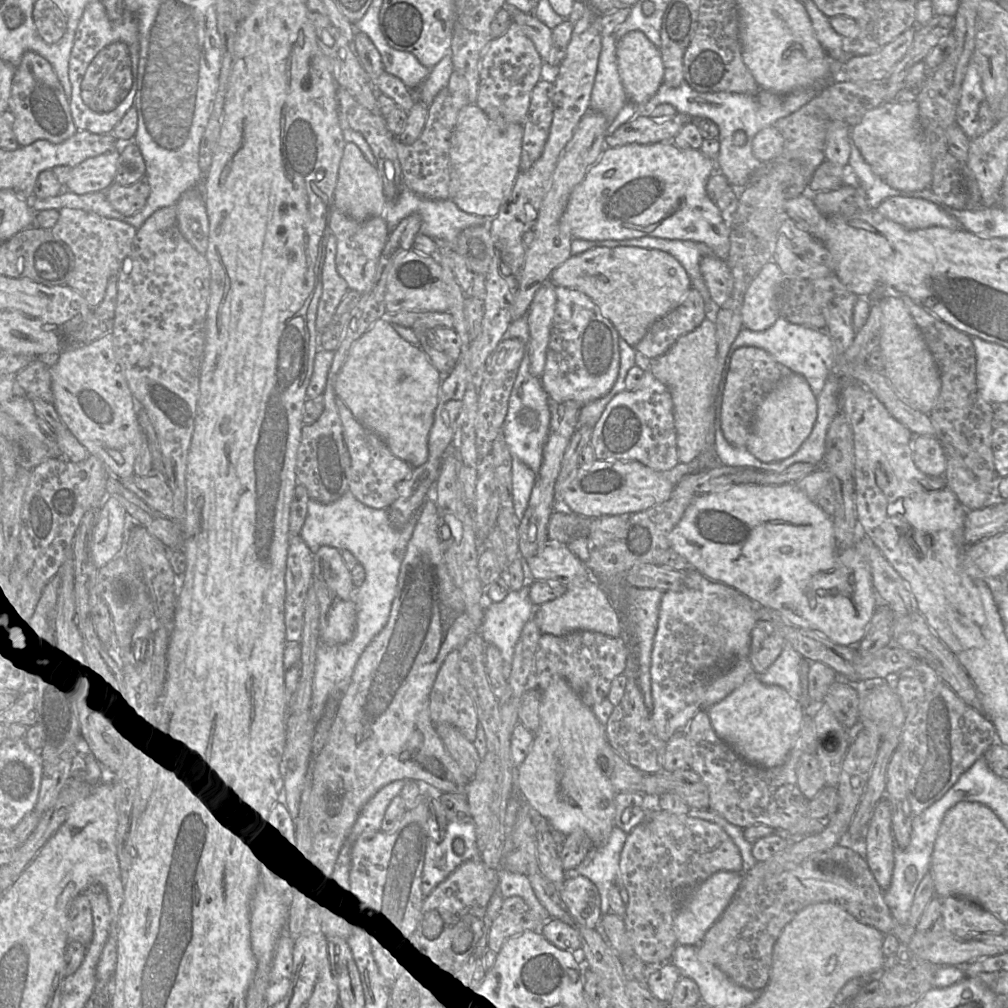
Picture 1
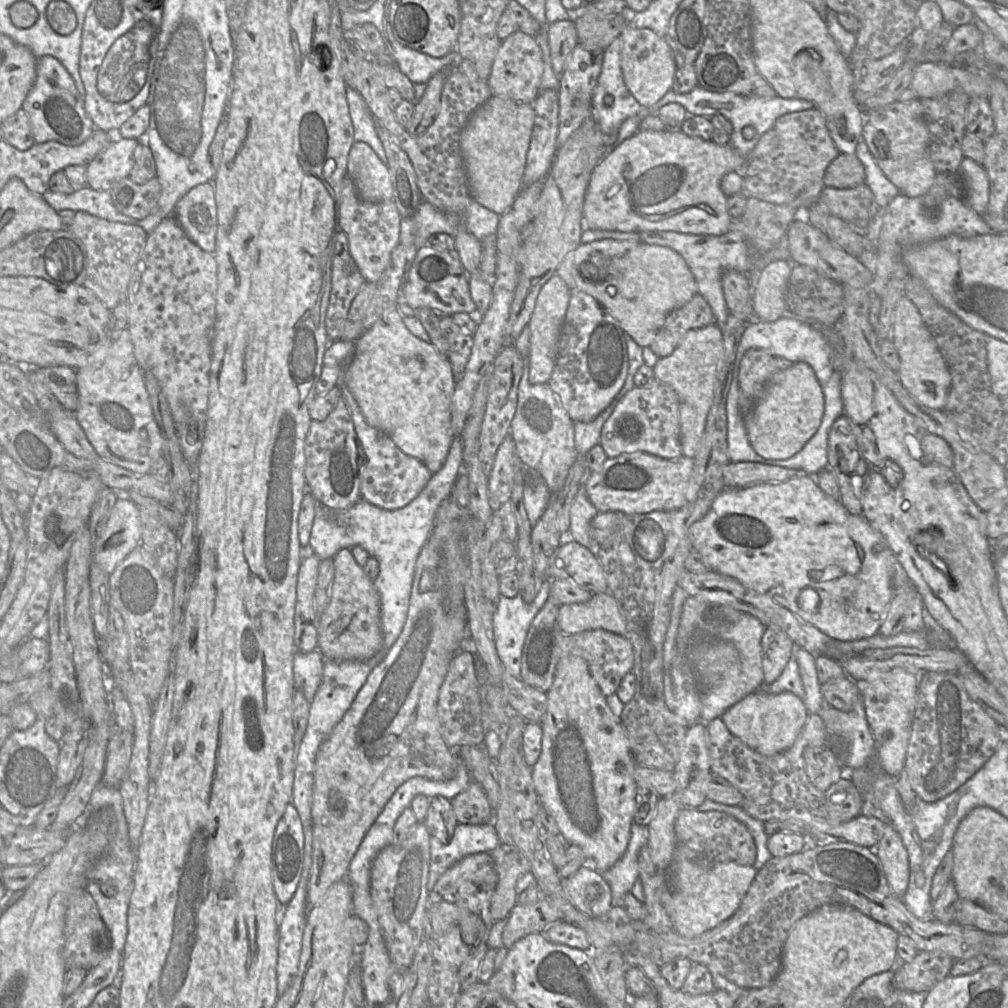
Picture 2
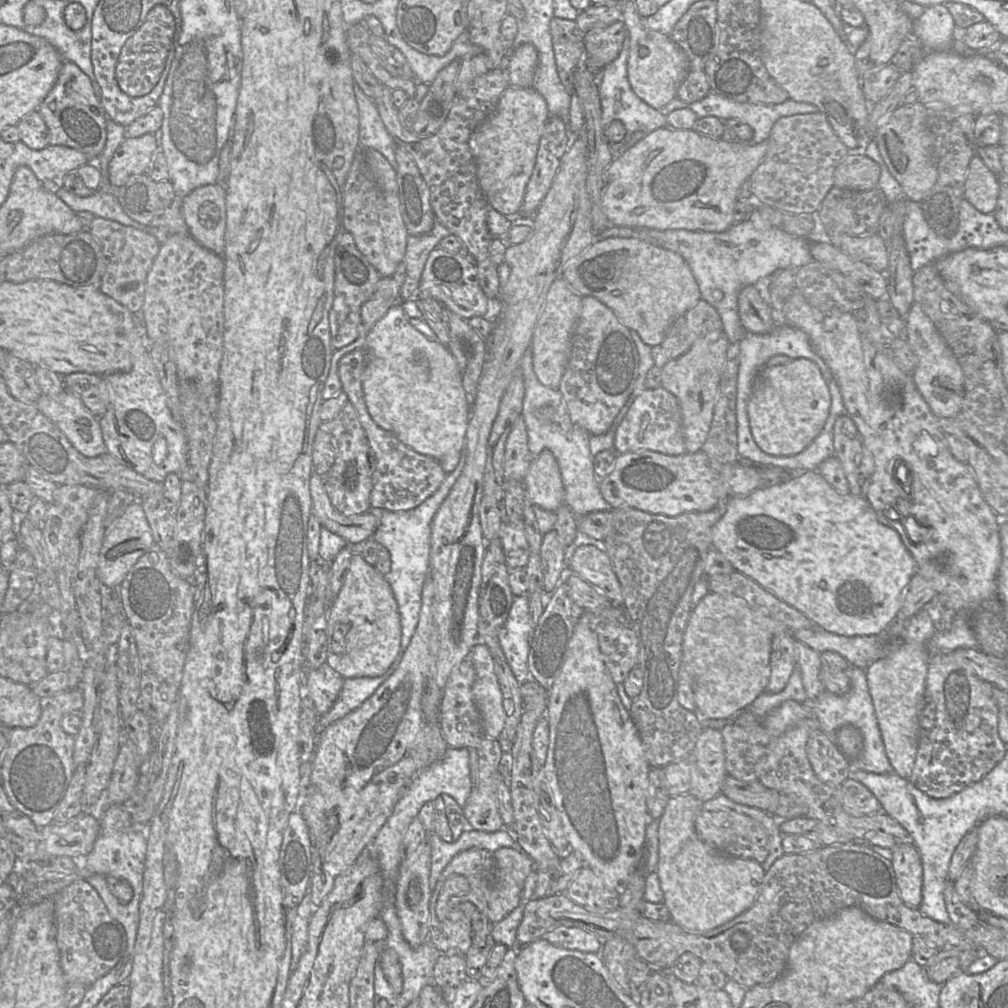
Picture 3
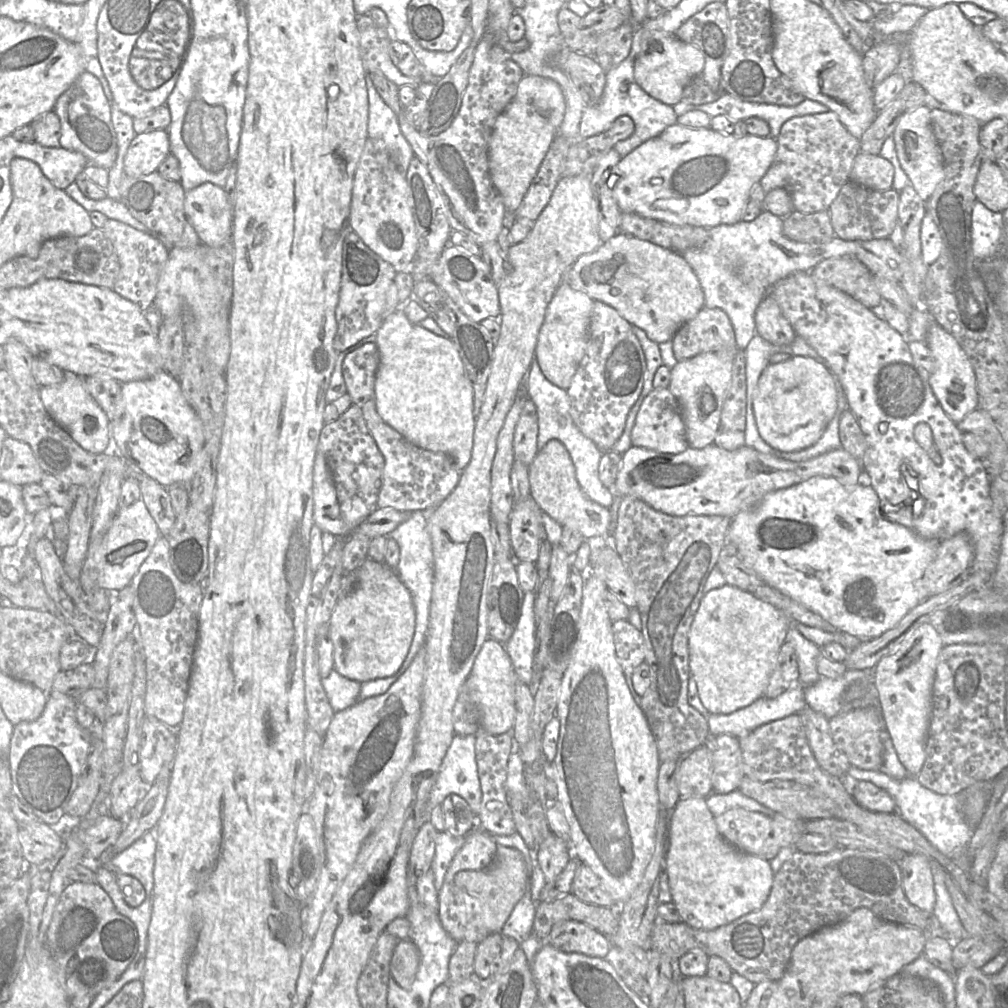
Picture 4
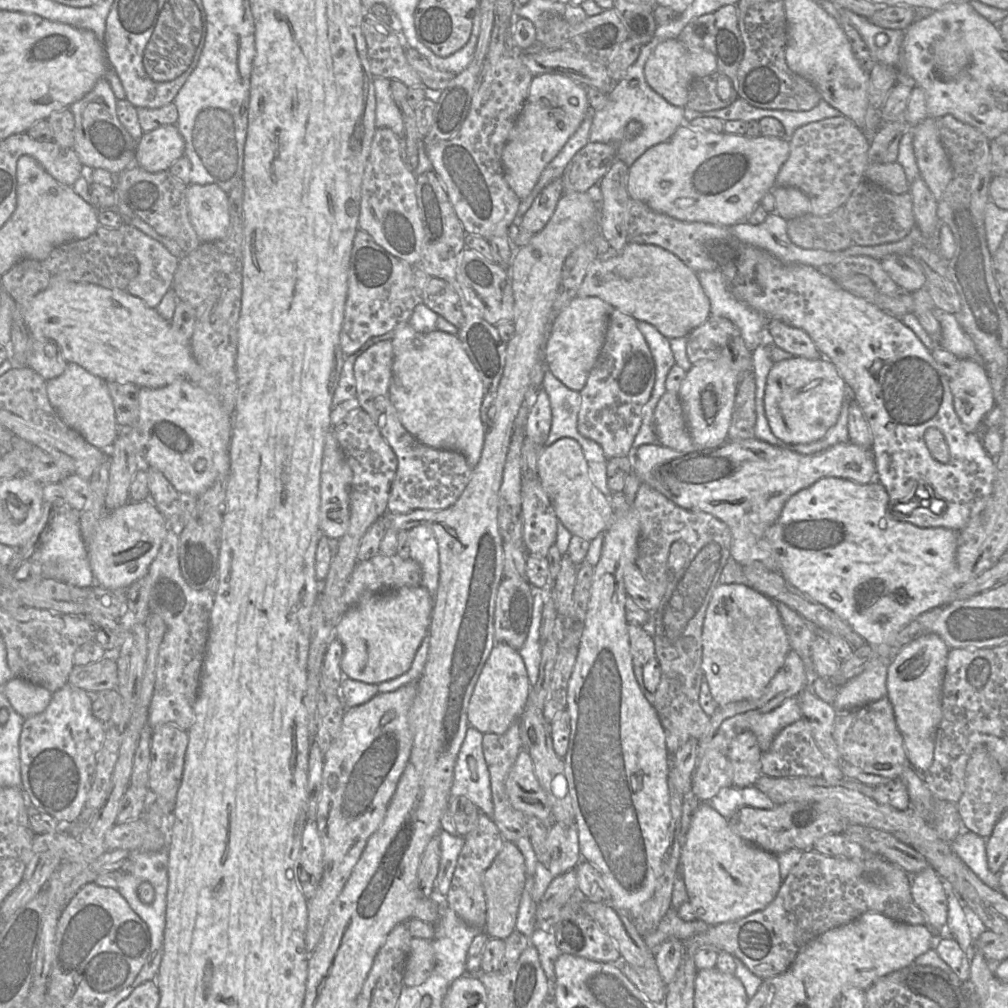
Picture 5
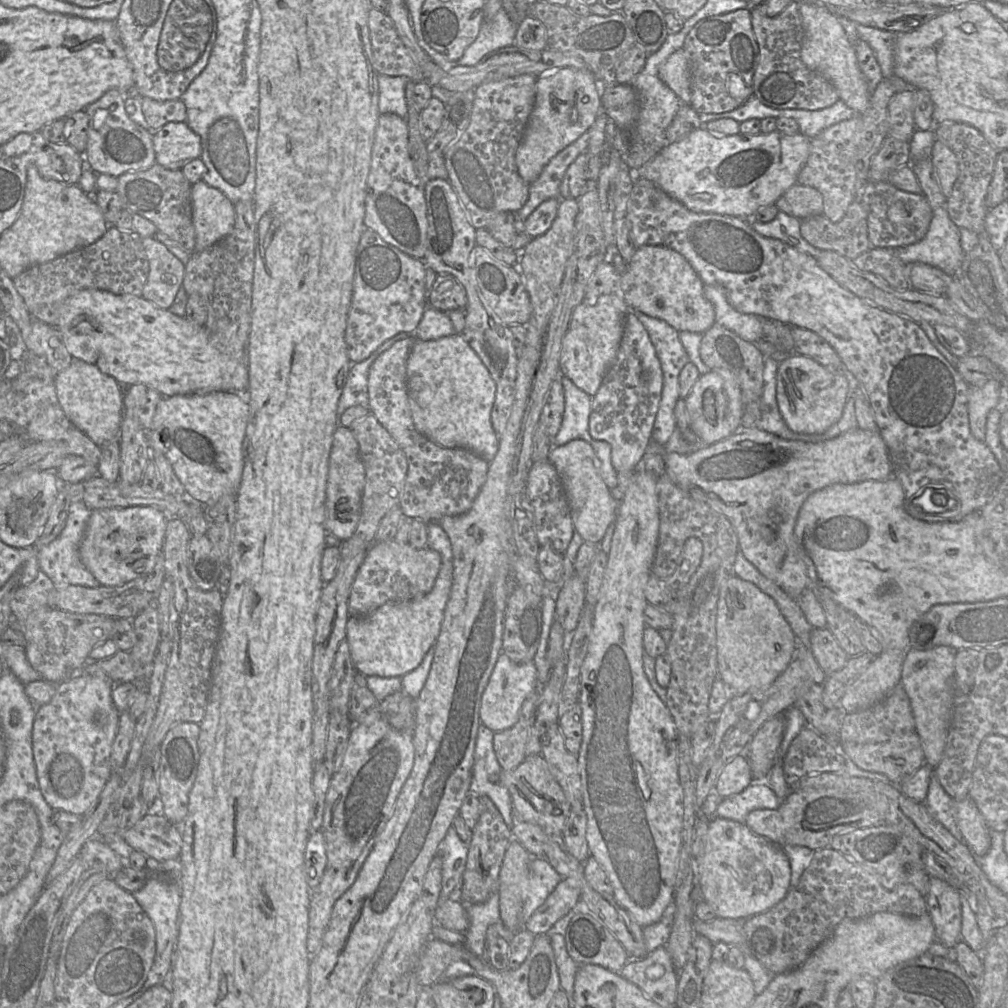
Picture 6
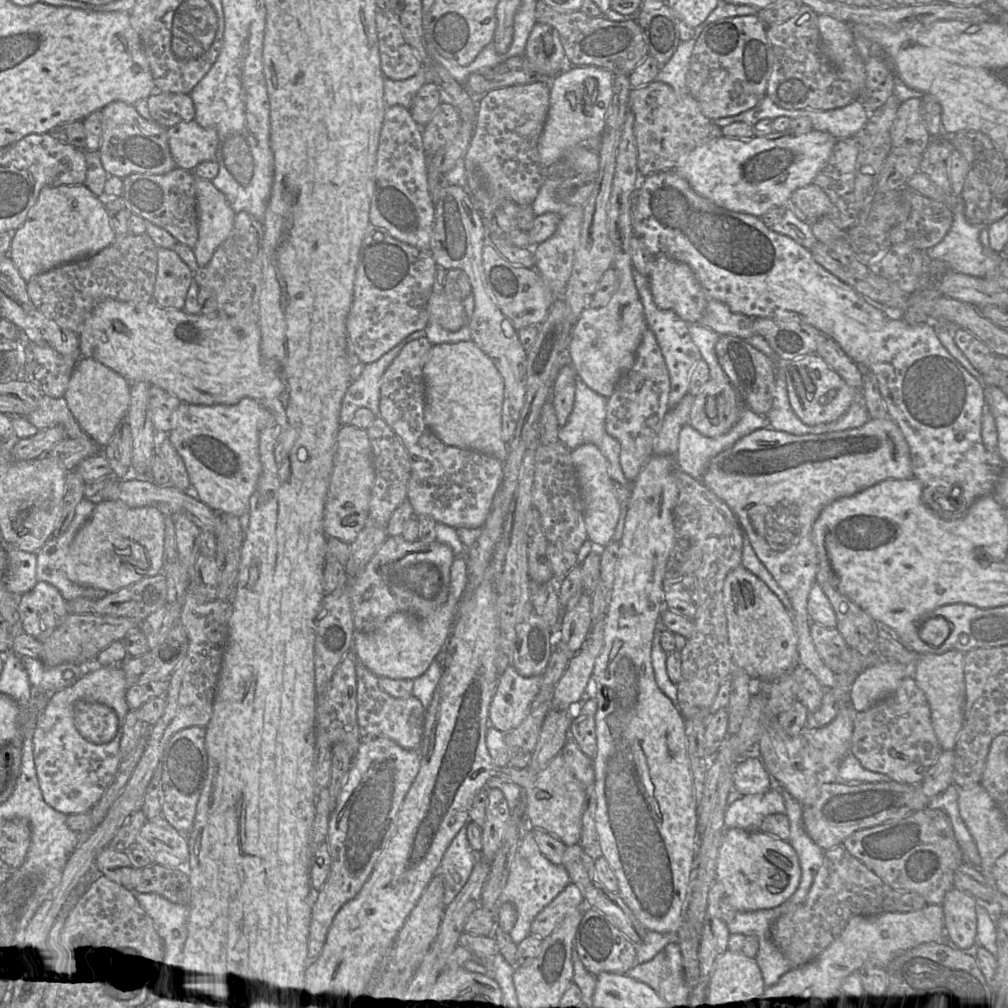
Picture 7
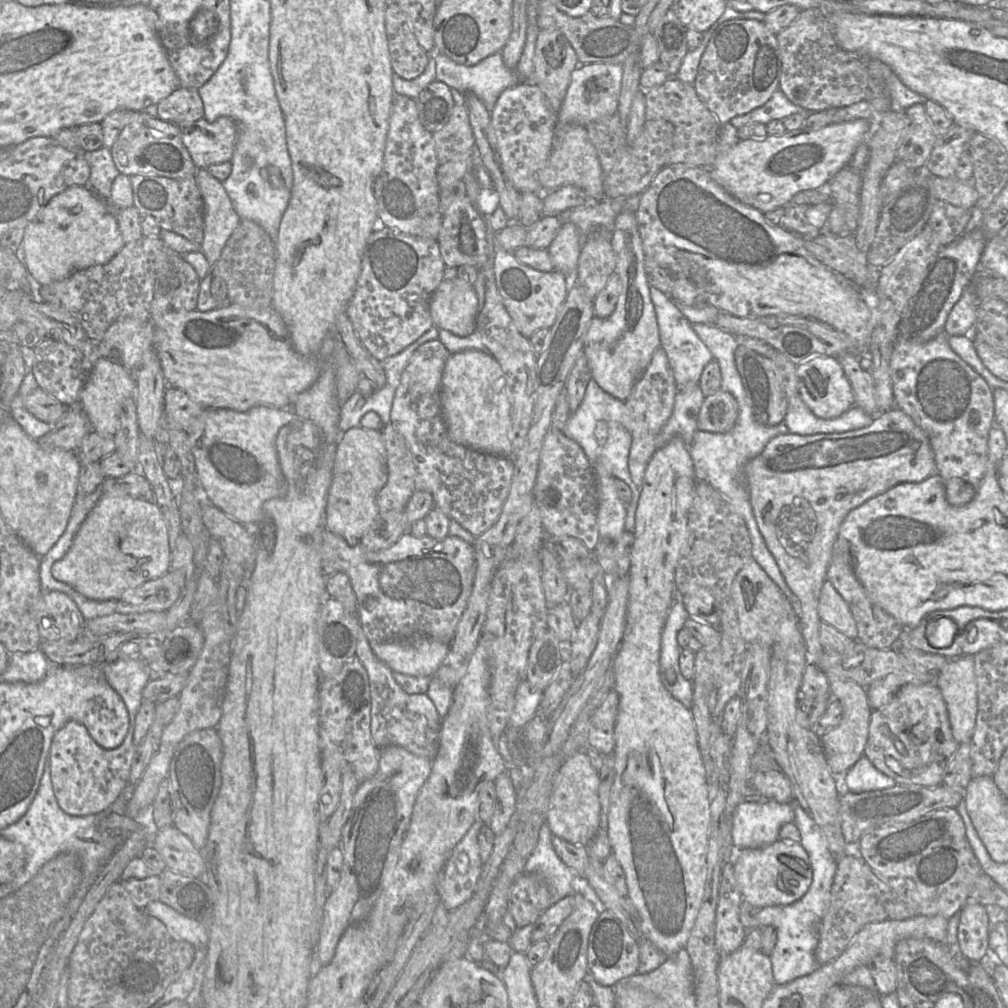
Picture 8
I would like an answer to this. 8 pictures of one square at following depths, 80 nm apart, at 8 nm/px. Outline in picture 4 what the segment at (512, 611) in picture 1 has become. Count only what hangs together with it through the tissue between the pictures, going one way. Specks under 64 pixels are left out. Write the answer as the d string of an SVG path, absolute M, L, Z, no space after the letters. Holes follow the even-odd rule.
M535 592L526 593L521 618L510 639L504 643L520 682L527 686L531 684L534 675L538 628L535 598Z

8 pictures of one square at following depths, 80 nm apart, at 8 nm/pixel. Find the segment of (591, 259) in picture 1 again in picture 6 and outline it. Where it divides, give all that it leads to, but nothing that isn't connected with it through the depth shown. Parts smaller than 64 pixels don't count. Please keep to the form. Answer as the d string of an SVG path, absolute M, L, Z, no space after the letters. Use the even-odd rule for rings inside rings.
M644 245L636 251L624 272L619 272L616 267L607 261L601 262L590 278L585 294L585 302L594 305L603 295L613 293L621 294L627 305L634 312L641 312L648 316L667 322L678 332L693 332L703 334L715 323L715 310L707 299L704 283L689 262L676 251L660 245Z

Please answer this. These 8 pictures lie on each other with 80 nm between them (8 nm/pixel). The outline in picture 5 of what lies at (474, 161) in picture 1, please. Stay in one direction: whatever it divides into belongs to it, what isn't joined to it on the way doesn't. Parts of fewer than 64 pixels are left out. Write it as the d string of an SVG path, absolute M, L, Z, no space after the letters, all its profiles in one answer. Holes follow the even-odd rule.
M557 73L533 77L527 99L501 157L504 177L521 200L529 195L545 167L564 147L590 111L587 88L584 85Z

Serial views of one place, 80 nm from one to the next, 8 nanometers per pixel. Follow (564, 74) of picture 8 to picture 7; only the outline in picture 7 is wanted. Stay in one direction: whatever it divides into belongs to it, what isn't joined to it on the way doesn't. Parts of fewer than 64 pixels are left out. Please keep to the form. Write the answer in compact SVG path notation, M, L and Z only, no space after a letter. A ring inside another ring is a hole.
M538 21L527 39L525 56L532 68L548 83L571 66L558 31L551 25Z

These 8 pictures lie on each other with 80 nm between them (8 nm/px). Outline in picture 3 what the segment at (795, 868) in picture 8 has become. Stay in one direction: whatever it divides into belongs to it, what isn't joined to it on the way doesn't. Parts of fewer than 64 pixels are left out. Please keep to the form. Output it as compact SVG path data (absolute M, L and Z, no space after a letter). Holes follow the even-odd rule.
M691 794L671 796L663 814L657 819L658 862L655 869L663 892L663 904L671 913L671 922L689 933L704 933L715 929L748 910L755 902L766 871L762 864L724 855L703 842L695 830L695 819L703 802Z

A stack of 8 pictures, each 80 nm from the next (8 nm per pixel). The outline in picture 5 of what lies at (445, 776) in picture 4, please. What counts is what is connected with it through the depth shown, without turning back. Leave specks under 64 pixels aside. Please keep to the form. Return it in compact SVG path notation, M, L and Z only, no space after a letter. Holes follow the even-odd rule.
M470 727L460 748L450 796L468 798L480 813L493 816L489 771L483 756L483 733Z

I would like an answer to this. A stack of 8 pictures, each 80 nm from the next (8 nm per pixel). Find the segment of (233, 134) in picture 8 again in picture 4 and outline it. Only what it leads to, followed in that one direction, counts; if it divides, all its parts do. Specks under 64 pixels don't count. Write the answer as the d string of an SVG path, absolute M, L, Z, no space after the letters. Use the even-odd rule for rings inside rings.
M166 129L137 134L124 157L124 174L138 177L156 172L168 155L170 143Z

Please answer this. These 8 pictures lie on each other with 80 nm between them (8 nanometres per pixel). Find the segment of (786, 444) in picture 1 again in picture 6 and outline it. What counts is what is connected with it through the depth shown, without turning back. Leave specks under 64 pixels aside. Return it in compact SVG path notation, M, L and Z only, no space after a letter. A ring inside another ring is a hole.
M792 354L789 356L789 358L783 360L782 362L779 363L778 365L778 370L777 370L777 382L776 382L776 399L777 399L777 404L778 408L780 411L780 414L785 421L786 425L795 433L800 433L800 434L821 434L827 431L830 427L832 427L834 424L836 424L839 419L842 416L848 395L850 393L850 390L855 392L860 390L857 382L850 376L848 375L845 371L840 371L840 370L833 370L829 369L817 361L813 360L812 358L809 358L804 355L797 355L797 354Z

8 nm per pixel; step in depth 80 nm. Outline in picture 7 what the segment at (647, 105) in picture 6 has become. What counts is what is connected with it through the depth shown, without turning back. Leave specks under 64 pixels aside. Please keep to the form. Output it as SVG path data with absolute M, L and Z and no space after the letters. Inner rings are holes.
M705 24L694 28L692 39L679 44L671 59L660 68L656 81L668 84L678 94L688 93L687 73L690 67L690 58L695 42L704 28Z

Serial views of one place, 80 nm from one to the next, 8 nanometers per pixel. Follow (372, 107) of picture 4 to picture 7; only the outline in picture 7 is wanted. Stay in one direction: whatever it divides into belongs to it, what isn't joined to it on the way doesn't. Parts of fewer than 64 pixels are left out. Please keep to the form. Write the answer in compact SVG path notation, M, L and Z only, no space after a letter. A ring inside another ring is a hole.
M422 69L406 80L384 78L384 100L387 107L401 105L411 109L418 90L427 82L425 70Z

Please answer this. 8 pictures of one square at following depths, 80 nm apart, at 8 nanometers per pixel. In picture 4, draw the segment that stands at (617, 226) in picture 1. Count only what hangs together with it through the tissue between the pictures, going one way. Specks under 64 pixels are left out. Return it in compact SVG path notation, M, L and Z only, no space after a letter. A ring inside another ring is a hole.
M679 124L669 126L618 162L617 204L622 213L636 213L675 226L713 228L740 222L751 190L770 168L777 147L776 139L771 137L734 136L710 128L690 128Z

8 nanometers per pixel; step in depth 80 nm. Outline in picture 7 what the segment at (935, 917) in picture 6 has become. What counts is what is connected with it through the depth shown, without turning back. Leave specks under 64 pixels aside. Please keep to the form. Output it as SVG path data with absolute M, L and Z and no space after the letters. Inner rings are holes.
M957 889L949 890L941 907L944 913L945 935L954 947L968 951L976 945L978 901Z

